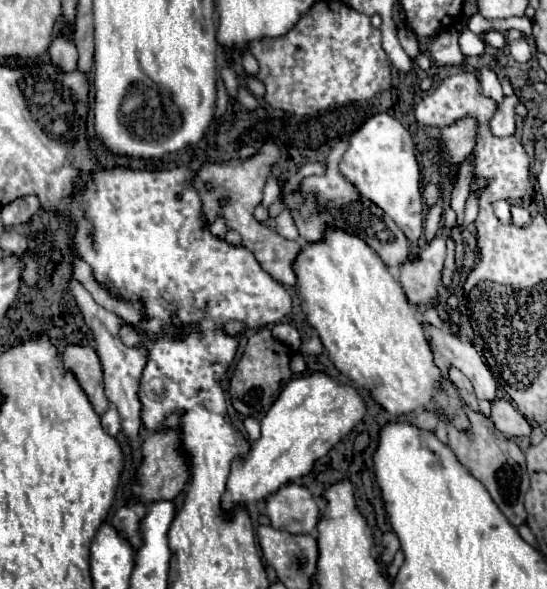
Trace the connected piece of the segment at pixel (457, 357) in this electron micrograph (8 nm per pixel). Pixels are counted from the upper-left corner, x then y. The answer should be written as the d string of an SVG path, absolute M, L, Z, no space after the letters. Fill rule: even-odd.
M426 323L422 327L428 333L432 347L436 351L440 351L452 367L460 369L472 381L478 399L486 399L490 403L498 399L498 395L496 395L498 385L492 377L492 371L490 371L488 363L476 353L476 349L470 343L456 339L452 333L448 333L444 329L438 329L438 327L426 325Z

